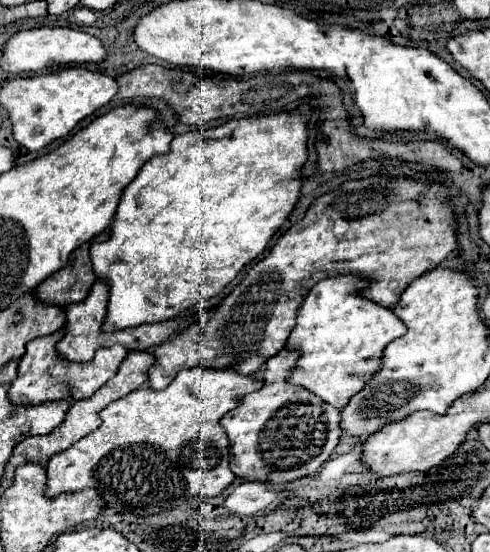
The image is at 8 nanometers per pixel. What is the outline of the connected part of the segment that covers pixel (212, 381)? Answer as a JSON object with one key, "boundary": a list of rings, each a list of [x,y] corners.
{"boundary":[[[198,366],[182,370],[164,390],[150,390],[146,386],[134,390],[130,396],[112,402],[100,412],[102,426],[96,432],[84,436],[66,452],[50,458],[46,466],[48,482],[44,494],[54,498],[64,492],[96,488],[106,508],[112,512],[128,512],[140,518],[160,514],[192,496],[218,496],[236,478],[228,468],[228,438],[220,426],[220,418],[238,406],[246,394],[256,392],[260,386],[260,380],[240,376],[234,370],[216,372]]]}

